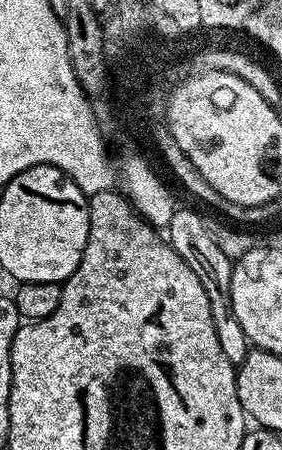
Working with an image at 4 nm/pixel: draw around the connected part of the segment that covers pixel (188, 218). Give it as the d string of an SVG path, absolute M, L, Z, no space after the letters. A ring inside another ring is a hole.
M180 206L175 210L173 221L169 221L165 235L171 248L181 257L181 261L185 261L185 265L189 265L193 273L197 273L197 281L201 281L201 286L205 288L205 297L209 297L209 309L213 313L213 329L217 329L217 341L225 357L229 357L229 361L238 369L253 348L245 337L245 329L241 329L241 324L237 322L237 317L233 313L231 304L233 261L225 253L221 253L220 246L214 240L212 228L191 207Z

